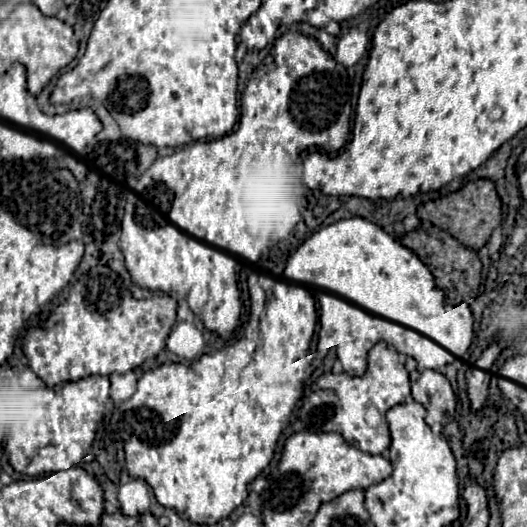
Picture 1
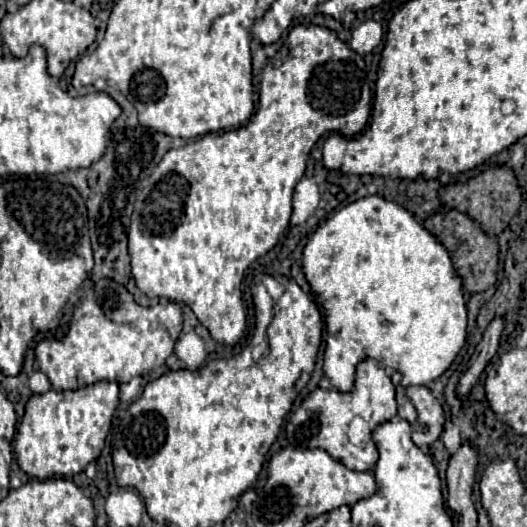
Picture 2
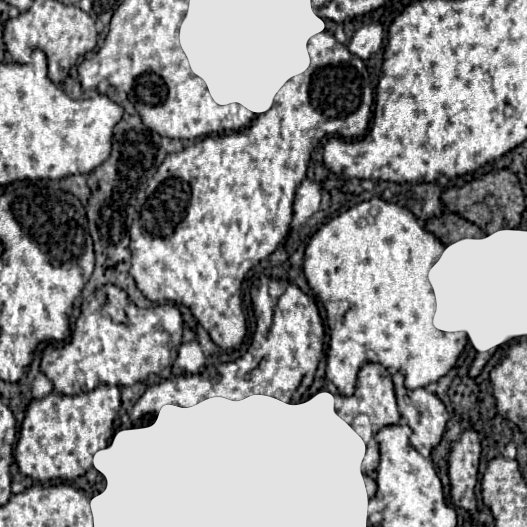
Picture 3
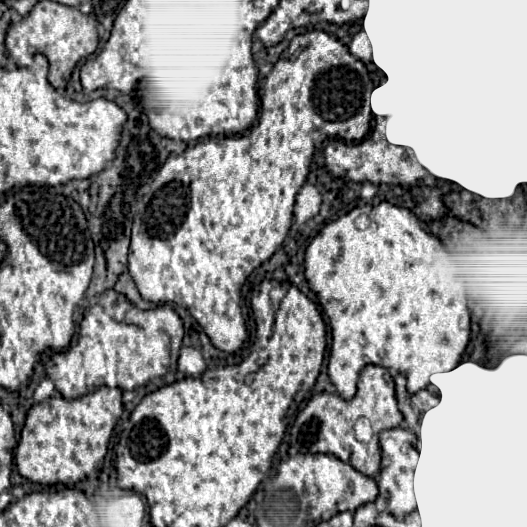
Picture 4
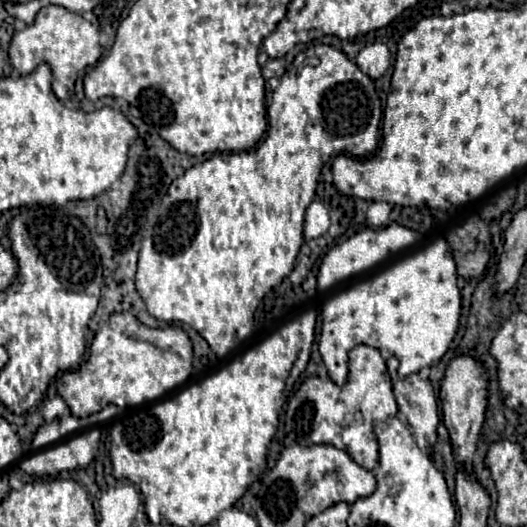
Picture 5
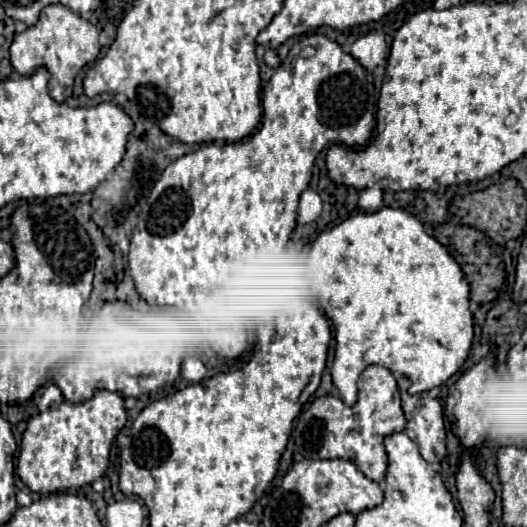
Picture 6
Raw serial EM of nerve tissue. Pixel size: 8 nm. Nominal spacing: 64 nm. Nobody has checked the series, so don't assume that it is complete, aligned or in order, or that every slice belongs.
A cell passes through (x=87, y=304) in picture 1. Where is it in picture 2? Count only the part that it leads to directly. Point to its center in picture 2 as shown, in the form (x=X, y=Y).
(x=110, y=338)

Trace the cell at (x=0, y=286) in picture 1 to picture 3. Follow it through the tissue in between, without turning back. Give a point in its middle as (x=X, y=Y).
(x=48, y=256)

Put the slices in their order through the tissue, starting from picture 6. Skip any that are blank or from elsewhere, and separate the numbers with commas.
6, 5, 4, 3, 2, 1

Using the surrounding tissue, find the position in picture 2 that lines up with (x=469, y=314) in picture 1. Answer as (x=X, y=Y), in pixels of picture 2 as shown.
(x=463, y=311)

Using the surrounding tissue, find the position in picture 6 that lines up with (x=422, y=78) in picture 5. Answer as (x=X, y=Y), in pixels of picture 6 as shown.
(x=416, y=66)

